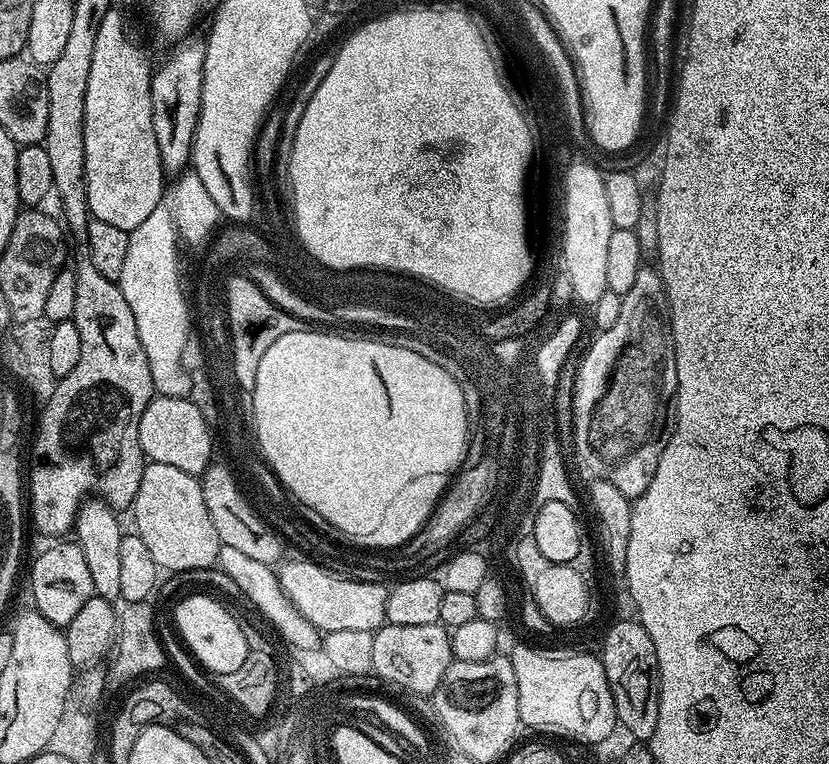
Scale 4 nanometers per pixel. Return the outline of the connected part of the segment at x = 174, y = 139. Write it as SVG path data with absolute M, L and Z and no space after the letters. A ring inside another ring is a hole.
M184 38L152 73L150 102L154 118L154 138L158 138L158 154L165 173L176 174L189 167L192 143L202 106L202 78L206 43L203 39Z

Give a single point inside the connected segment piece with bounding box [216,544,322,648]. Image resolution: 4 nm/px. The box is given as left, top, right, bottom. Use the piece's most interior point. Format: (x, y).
(257, 581)

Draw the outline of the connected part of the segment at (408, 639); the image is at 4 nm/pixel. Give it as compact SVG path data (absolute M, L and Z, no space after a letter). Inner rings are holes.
M439 622L426 626L385 623L374 633L372 672L397 689L405 688L416 696L431 697L438 682L442 682L442 674L446 674L452 662L452 637L449 629Z

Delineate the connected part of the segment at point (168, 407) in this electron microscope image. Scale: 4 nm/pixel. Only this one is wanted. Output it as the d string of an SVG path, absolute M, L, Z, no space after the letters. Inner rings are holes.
M156 394L146 410L142 410L142 418L138 422L138 442L151 463L175 466L195 477L203 475L214 456L212 440L214 433L206 418L202 418L202 410L198 410L195 399Z

